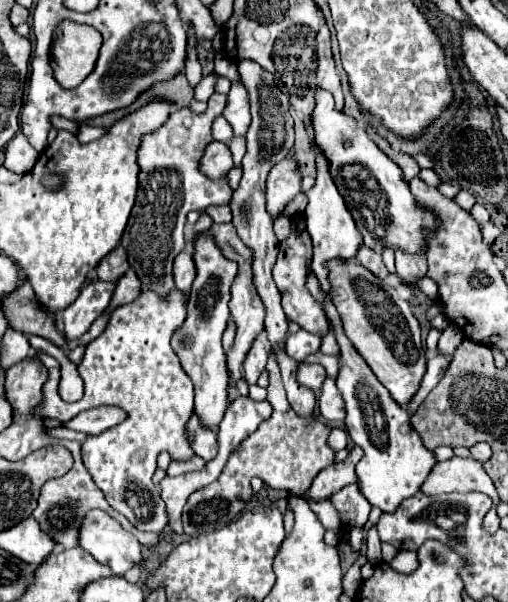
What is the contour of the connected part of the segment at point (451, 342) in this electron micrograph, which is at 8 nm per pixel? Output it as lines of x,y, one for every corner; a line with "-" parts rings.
450,325
443,332
439,339
437,351
440,354
453,355
457,346
462,342
464,334
459,328

